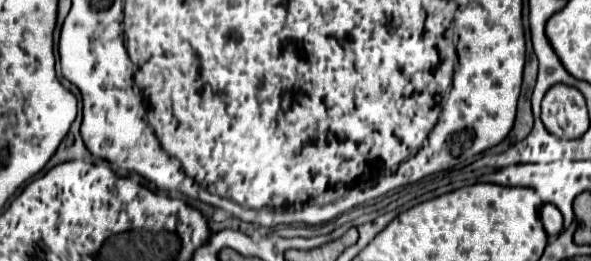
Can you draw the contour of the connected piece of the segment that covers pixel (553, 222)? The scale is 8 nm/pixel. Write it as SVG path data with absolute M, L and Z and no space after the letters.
M543 204L541 206L541 220L543 220L543 226L547 228L547 234L551 238L561 234L561 230L563 230L563 216L553 204Z

